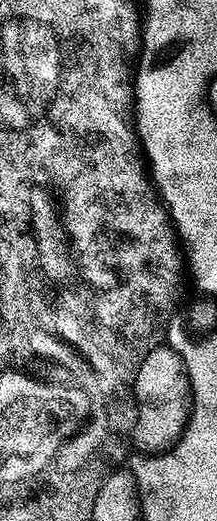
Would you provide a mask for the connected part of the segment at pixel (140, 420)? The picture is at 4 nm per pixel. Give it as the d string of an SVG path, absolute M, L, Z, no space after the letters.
M154 346L140 364L134 381L135 418L131 445L141 454L166 453L181 438L192 399L183 360L169 346Z

